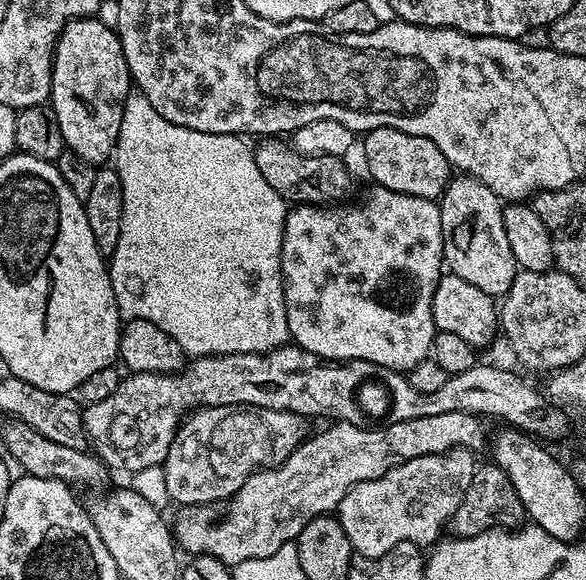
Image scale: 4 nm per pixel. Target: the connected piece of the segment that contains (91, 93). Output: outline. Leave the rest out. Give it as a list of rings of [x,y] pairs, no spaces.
[[[102,18],[68,22],[54,48],[52,86],[48,101],[56,114],[56,122],[60,122],[63,145],[84,162],[95,166],[105,165],[113,157],[114,147],[118,144],[120,118],[124,118],[124,106],[131,91],[132,81],[128,62],[124,58],[124,50],[117,31],[111,25],[109,28]]]

